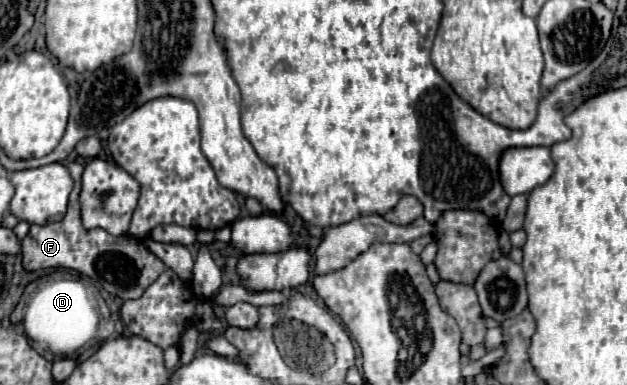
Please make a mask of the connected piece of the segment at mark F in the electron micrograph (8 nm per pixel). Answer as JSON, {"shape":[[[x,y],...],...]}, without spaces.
{"shape":[[[72,162],[68,166],[74,178],[74,190],[70,194],[70,204],[64,220],[52,222],[46,226],[32,224],[26,238],[22,240],[22,266],[26,272],[46,270],[46,268],[70,268],[80,274],[90,276],[92,280],[100,282],[106,292],[118,296],[122,300],[138,298],[142,292],[166,270],[166,264],[148,250],[144,240],[138,240],[130,234],[112,236],[102,228],[86,230],[80,218],[80,186],[82,186],[82,164]]]}

